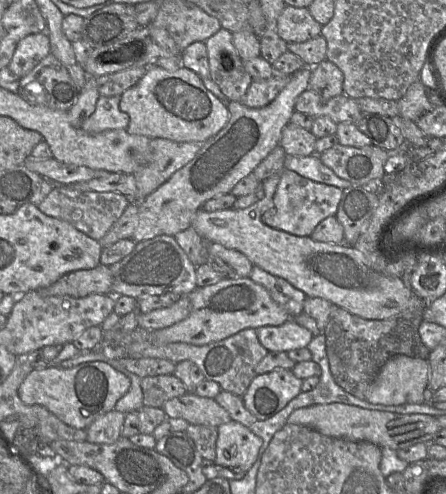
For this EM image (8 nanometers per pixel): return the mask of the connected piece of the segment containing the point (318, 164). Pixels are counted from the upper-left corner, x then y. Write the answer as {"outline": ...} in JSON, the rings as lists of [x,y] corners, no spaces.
{"outline":[[[286,154],[284,168],[307,179],[332,185],[342,190],[352,185],[351,182],[338,177],[329,167],[325,166],[317,154],[309,156]]]}

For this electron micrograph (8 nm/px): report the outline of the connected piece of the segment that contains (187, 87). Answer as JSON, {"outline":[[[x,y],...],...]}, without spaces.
{"outline":[[[149,67],[137,84],[121,94],[119,108],[129,116],[129,134],[178,143],[205,143],[229,120],[227,106],[204,86],[199,75],[184,67],[175,71]]]}

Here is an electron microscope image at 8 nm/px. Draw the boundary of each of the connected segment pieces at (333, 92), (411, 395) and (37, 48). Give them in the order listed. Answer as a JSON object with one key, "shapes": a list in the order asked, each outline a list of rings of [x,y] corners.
{"shapes":[[[[324,60],[314,66],[308,83],[308,90],[324,99],[343,94],[344,75],[332,62]]],[[[396,355],[390,358],[381,368],[367,393],[367,401],[371,404],[395,406],[402,404],[424,404],[424,390],[430,376],[428,360]]],[[[28,35],[18,43],[8,69],[20,81],[50,53],[51,43],[49,35]]]]}

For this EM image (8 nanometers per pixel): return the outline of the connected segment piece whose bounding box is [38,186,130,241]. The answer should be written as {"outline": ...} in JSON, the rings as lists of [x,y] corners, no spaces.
{"outline":[[[57,186],[38,205],[38,209],[47,216],[68,222],[89,238],[100,241],[120,218],[130,201],[117,192],[84,192]]]}

